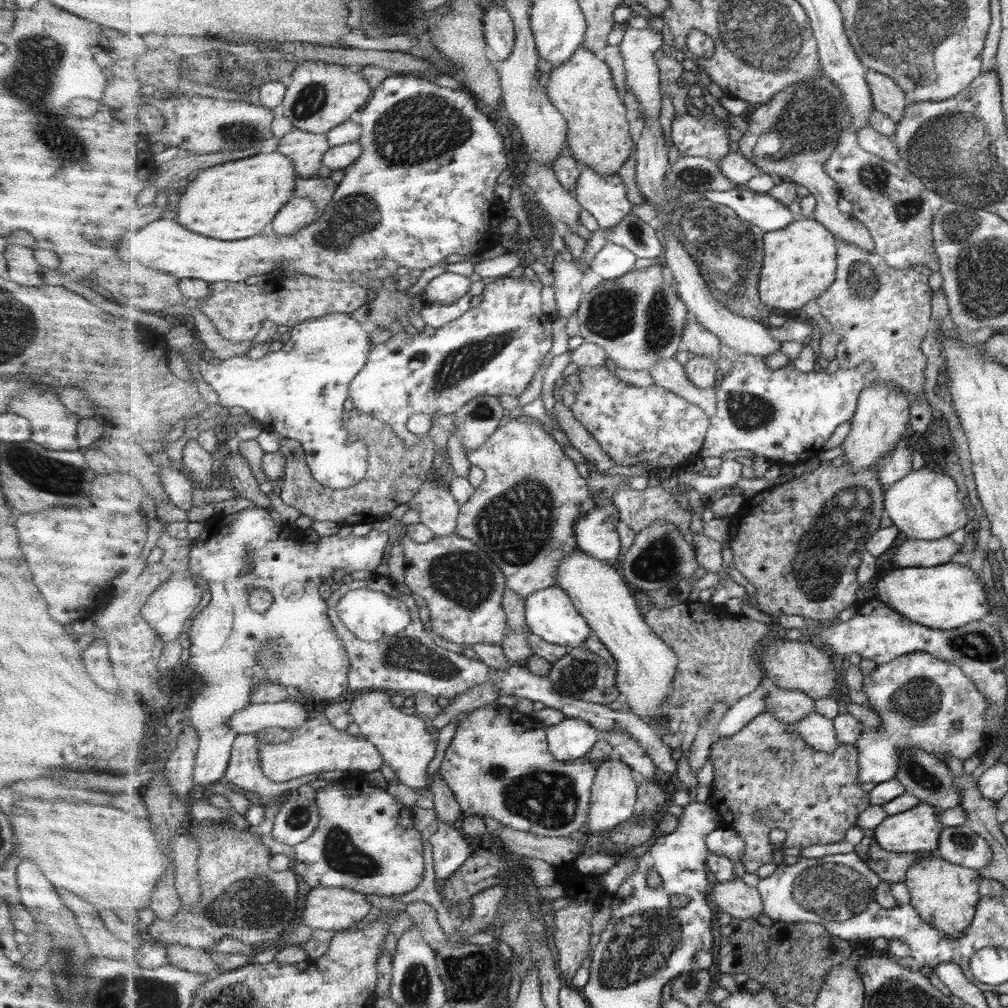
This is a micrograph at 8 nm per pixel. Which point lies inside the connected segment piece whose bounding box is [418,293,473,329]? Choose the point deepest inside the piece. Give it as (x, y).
(435, 314)

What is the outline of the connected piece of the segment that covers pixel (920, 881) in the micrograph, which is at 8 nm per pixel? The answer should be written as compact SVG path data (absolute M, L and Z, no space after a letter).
M937 852L921 858L911 866L904 883L911 893L911 905L922 916L923 922L943 930L946 938L959 939L972 926L982 893L979 891L982 878L977 870L949 862Z

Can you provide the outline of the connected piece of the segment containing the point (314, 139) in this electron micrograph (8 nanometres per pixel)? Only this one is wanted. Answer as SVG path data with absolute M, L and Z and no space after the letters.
M293 127L285 134L277 146L281 154L295 162L299 177L317 177L323 168L323 157L331 150L327 134L313 134Z

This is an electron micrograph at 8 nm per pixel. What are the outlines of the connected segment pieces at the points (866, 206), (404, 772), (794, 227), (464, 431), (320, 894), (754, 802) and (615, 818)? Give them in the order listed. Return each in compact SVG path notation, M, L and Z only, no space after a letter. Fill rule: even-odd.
M843 127L837 150L826 161L826 171L835 179L835 182L839 183L842 196L853 205L852 215L865 224L874 236L876 246L874 252L879 253L897 270L909 269L915 265L929 265L933 272L940 272L942 263L939 262L939 256L936 256L934 222L935 215L942 209L945 198L925 188L923 180L910 171L907 165L899 165L863 149L853 127Z
M371 690L361 692L351 703L348 711L360 728L360 734L375 743L381 751L385 763L396 773L398 780L420 793L430 788L427 770L437 752L436 737L429 732L427 722L418 718L416 711L407 711L402 707L393 706L391 692Z
M801 218L781 230L764 234L764 263L759 294L771 308L789 311L803 308L835 284L838 276L838 239L822 222Z
M481 395L471 400L455 415L454 424L464 452L479 450L499 429L501 418L507 411L496 396Z
M334 887L312 888L299 921L312 930L347 930L367 917L371 902L365 894Z
M765 712L765 714L760 714L753 718L749 724L745 725L743 730L739 730L739 732L733 734L731 738L721 738L717 740L712 746L709 761L713 761L713 765L715 765L714 778L710 784L710 788L714 798L719 798L717 810L722 816L723 825L735 830L735 832L739 833L746 842L746 849L742 862L747 873L753 874L759 870L761 864L769 864L769 862L773 861L773 846L771 846L769 836L771 830L775 830L775 828L785 830L788 836L785 840L785 846L789 848L794 846L795 848L801 849L807 848L807 846L813 846L813 844L835 844L835 842L848 840L848 835L852 831L859 829L859 815L869 809L872 805L870 794L865 790L861 790L859 776L859 750L856 744L850 745L842 743L833 753L817 750L815 747L811 746L801 734L797 734L793 726L781 722L781 720L779 720L774 714L771 714L771 712ZM757 812L763 812L763 817L757 817L757 815L755 815Z
M614 758L605 760L598 767L598 773L594 780L591 812L587 819L590 833L612 831L633 818L638 806L638 785L638 775L629 764Z

